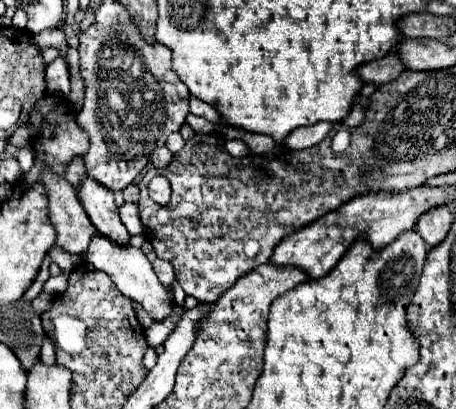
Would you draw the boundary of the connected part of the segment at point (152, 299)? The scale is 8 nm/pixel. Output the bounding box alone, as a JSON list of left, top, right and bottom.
[84,235,174,321]

